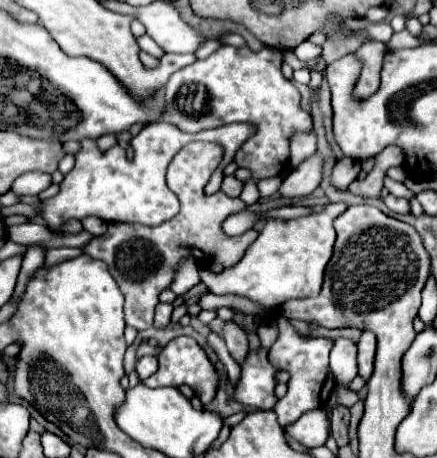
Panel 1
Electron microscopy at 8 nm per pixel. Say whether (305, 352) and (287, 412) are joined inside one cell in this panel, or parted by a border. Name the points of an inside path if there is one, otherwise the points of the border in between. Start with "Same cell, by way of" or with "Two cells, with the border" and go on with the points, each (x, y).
Same cell, by way of (300, 383)

